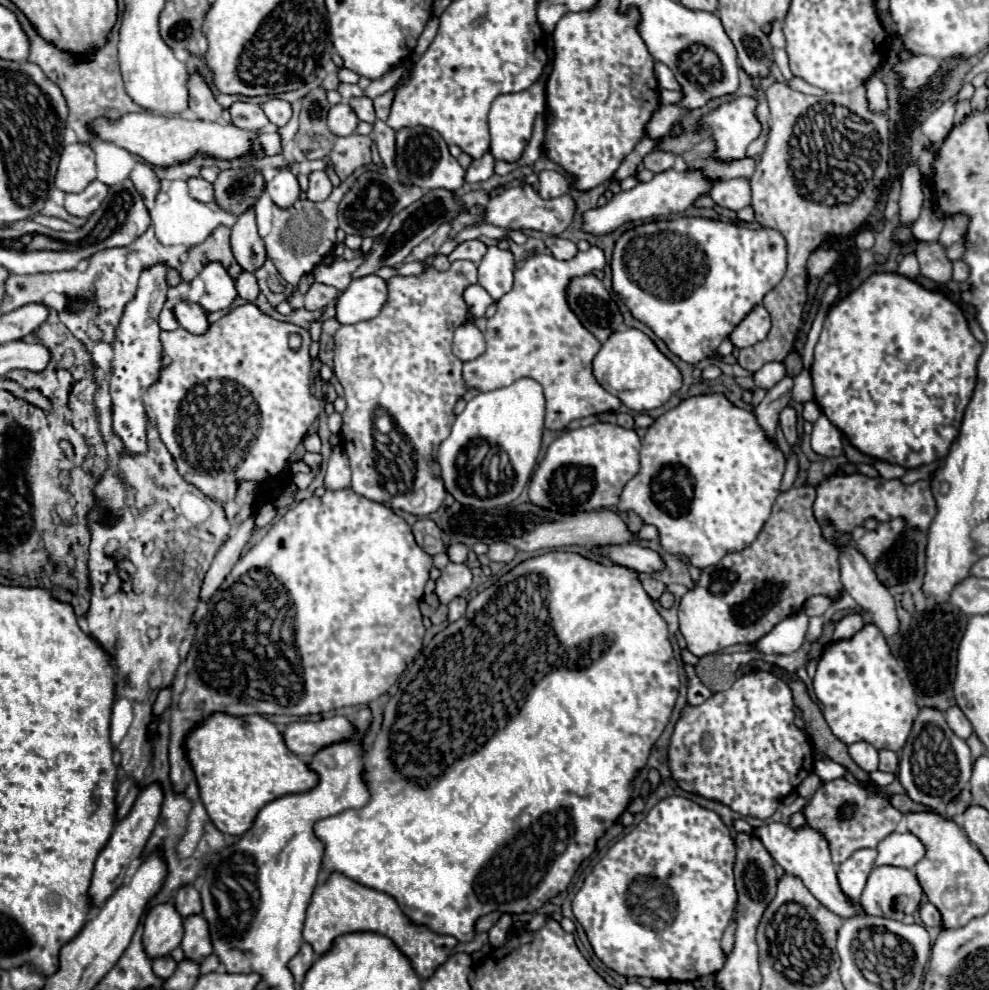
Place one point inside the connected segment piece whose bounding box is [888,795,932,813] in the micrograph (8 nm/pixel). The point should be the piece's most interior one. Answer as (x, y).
(903, 803)

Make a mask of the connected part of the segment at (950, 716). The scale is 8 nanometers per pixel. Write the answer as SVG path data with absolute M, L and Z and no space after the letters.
M950 707L948 711L946 711L946 721L948 721L948 725L950 725L950 729L958 735L958 737L962 737L962 739L968 739L970 735L972 735L972 725L970 725L970 721L966 719L966 715L960 711L960 707Z

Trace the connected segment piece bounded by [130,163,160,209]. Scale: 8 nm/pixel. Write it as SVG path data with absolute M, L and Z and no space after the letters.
M138 163L136 169L130 173L130 179L134 181L138 193L142 195L146 207L152 209L152 203L154 203L158 191L160 191L160 179L152 171L152 167L146 165L146 163Z

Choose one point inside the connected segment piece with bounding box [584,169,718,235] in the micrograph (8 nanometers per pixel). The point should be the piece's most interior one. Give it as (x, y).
(670, 191)

